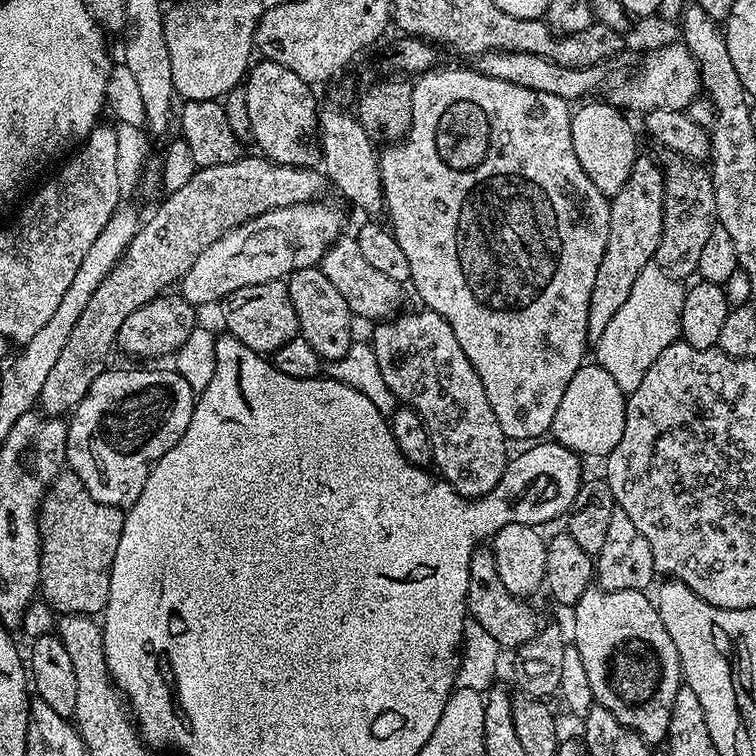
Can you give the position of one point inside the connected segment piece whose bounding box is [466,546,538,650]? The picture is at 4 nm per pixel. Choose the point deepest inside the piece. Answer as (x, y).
(508, 619)

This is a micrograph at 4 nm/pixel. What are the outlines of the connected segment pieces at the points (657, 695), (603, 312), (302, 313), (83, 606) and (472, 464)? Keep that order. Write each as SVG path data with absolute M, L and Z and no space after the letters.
M593 586L578 598L574 606L576 625L572 632L576 635L574 647L582 658L582 666L590 681L593 701L599 707L610 710L622 726L634 730L649 746L667 741L670 726L670 710L674 710L674 694L682 686L682 673L678 646L674 646L674 638L666 630L660 612L656 608L653 597L643 591L614 590L606 592L599 586Z
M644 154L637 155L634 166L630 166L630 178L626 178L618 194L610 198L610 234L606 238L606 250L598 266L598 275L594 277L594 290L590 290L590 314L586 314L588 339L595 342L602 338L602 330L613 320L614 314L626 303L630 295L630 286L638 279L638 274L647 264L653 263L658 242L662 238L662 202L664 201L664 173L661 165L656 164Z
M320 267L303 268L293 272L286 280L290 302L294 302L294 314L298 314L299 335L314 346L321 361L340 360L354 343L352 338L352 311L346 306L346 298L330 283L330 278Z
M65 470L54 478L54 482L44 493L44 500L40 504L40 587L38 589L43 603L52 607L53 612L90 617L103 613L106 602L110 598L110 574L114 566L114 554L118 554L118 538L122 538L124 513L125 509L106 506L102 502L94 502L94 498L90 498L90 490L86 490L86 486L82 486L82 478L78 478L78 474L74 474L71 470Z
M421 307L420 312L408 311L379 321L372 329L370 343L382 369L382 379L401 405L415 408L423 418L432 447L432 464L444 483L450 485L459 496L481 500L490 494L490 490L494 490L494 486L498 486L506 470L510 459L510 441L502 434L502 426L498 426L494 410L490 410L490 398L486 398L486 390L482 390L482 378L478 378L474 366L470 366L470 358L462 354L462 346L458 346L458 338L454 338L450 322L426 307Z

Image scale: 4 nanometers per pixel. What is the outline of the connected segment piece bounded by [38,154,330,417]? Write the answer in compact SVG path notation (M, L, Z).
M244 154L222 166L197 168L182 190L167 193L156 213L143 221L140 231L134 234L102 286L94 290L94 298L86 302L78 326L74 326L70 338L66 338L66 346L42 386L38 408L45 416L61 417L71 413L78 402L86 398L86 390L94 386L94 378L106 370L104 359L114 351L119 326L126 321L126 316L171 289L188 273L190 266L194 266L194 258L198 258L210 242L218 242L222 234L258 214L282 206L319 201L323 197L320 195L330 188L323 171L275 164L263 154L255 155Z

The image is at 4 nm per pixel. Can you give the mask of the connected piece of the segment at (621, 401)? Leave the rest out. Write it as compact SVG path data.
M595 362L585 363L570 378L570 383L562 394L561 405L549 428L551 437L555 443L566 446L581 457L607 458L622 438L626 404L626 394L605 368Z

